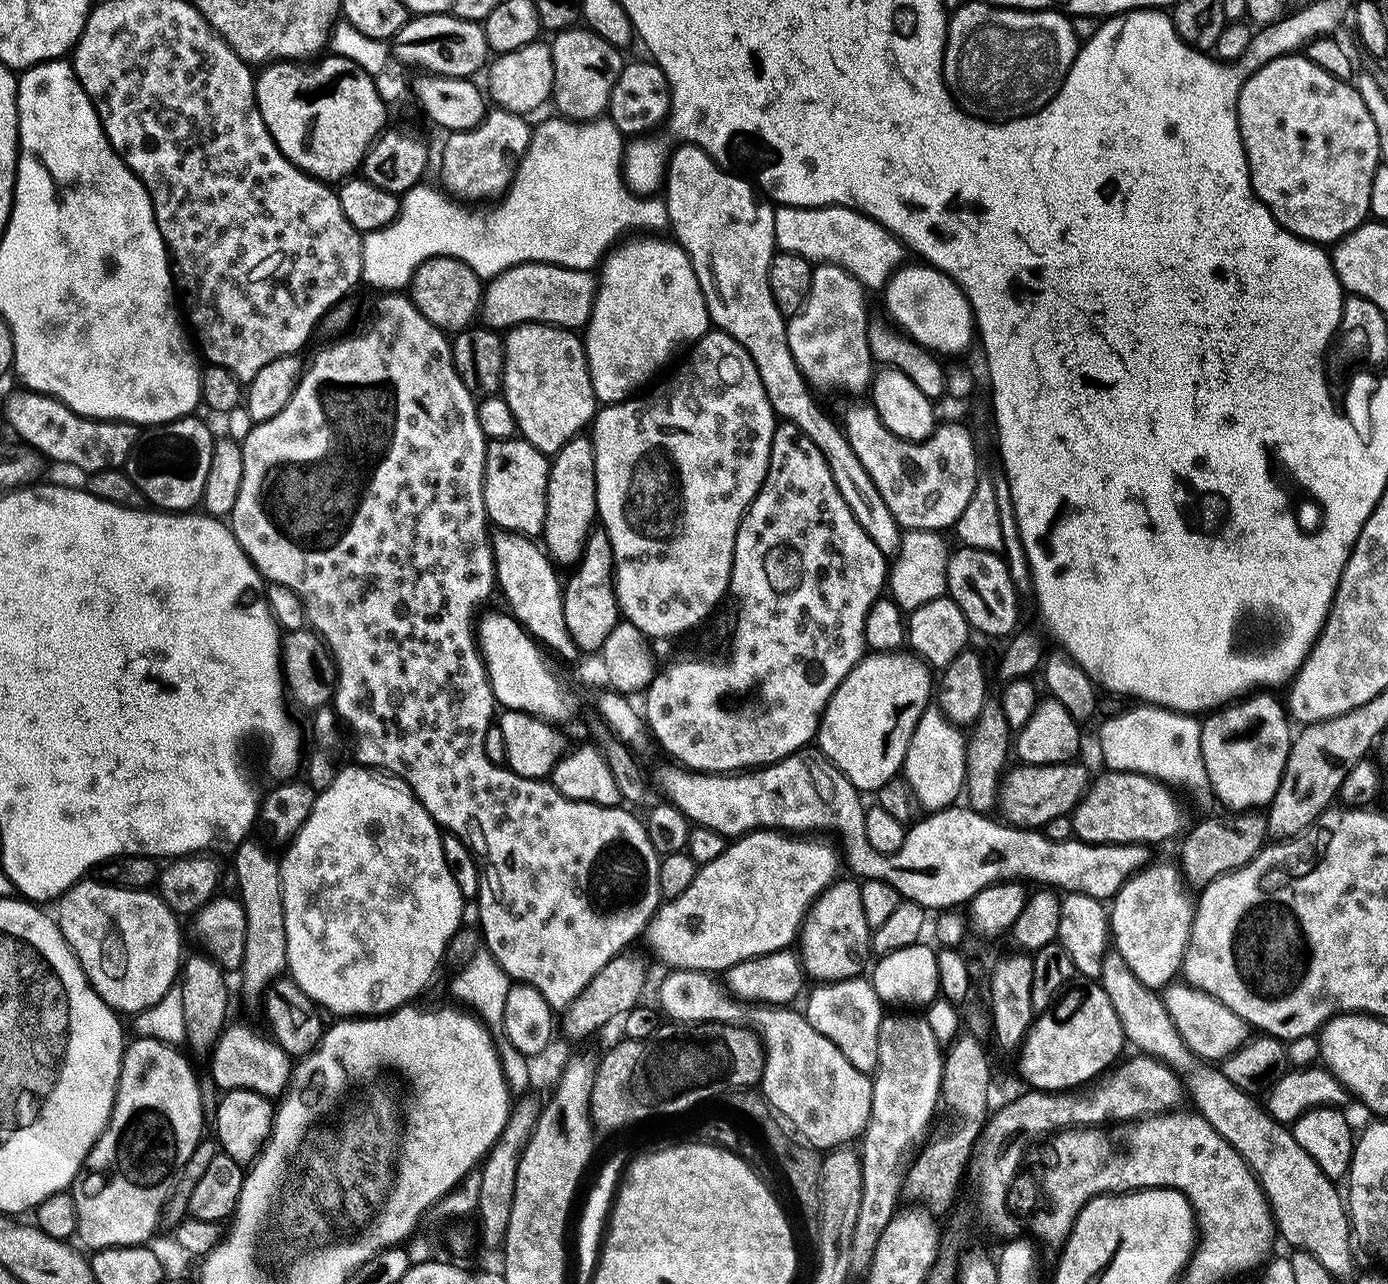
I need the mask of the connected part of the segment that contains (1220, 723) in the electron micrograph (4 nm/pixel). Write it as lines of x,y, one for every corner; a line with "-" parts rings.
1252,694
1239,702
1233,702
1209,715
1203,721
1202,756
1205,758
1206,774
1211,784
1211,795
1216,795
1232,814
1264,810
1278,794
1284,781
1284,771
1290,758
1294,739
1293,721
1287,707
1275,700
1272,694

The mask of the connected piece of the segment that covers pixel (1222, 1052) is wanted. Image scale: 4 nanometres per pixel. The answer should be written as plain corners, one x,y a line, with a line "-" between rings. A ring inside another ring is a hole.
1173,982
1163,989
1162,999
1178,1033
1185,1040
1186,1046
1205,1062
1223,1062
1235,1054
1238,1049
1249,1043
1250,1025
1234,1010
1218,1002
1210,994
1192,988
1187,982

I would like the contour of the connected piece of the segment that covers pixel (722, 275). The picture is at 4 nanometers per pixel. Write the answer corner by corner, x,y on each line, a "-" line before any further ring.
679,145
669,160
664,201
675,239
691,258
711,325
730,334
754,358
777,417
792,423
822,451
839,493
850,506
871,541
889,560
901,550
903,529
890,513
874,480
849,445
843,429
821,410
810,394
811,387
794,362
790,350
787,317
779,310
770,284
771,265
778,254
775,236
776,210
759,202
751,181
713,162
705,151

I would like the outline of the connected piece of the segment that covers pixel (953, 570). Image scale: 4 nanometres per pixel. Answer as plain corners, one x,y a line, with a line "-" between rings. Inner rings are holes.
957,547
951,553
948,561
948,596
966,614
969,624
977,633
984,636
1008,636
1011,637
1017,631
1020,624
1020,601
1022,596
1016,591
1015,584
1011,580
1008,562
1003,555
967,547

